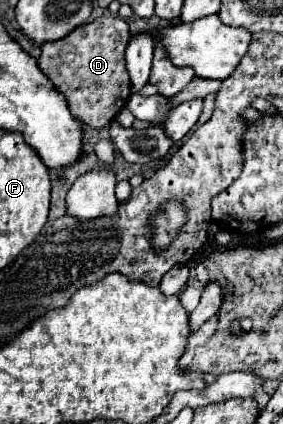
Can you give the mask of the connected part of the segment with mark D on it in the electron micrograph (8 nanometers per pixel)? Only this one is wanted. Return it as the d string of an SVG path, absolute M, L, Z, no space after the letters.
M100 16L94 22L82 24L56 44L40 48L38 66L64 92L70 112L92 128L106 128L114 116L126 108L130 98L130 80L124 66L124 48L130 30L126 20L118 16Z

